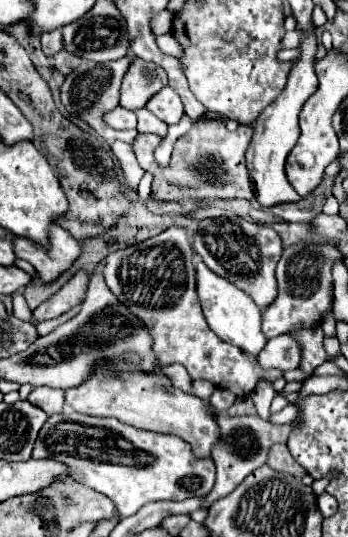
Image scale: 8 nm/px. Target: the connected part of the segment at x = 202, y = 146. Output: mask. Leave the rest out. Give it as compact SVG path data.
M203 119L193 123L191 131L185 137L179 137L173 145L171 153L171 163L167 167L159 167L153 151L157 145L163 141L159 135L137 135L137 161L139 165L153 175L153 185L151 185L151 195L157 197L157 201L179 201L179 199L253 199L253 185L245 167L245 149L251 139L251 125L239 125L237 131L227 131L225 119Z

